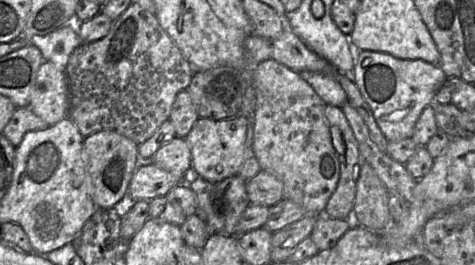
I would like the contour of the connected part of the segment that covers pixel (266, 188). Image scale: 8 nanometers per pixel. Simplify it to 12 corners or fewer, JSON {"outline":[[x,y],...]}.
{"outline":[[260,170],[245,182],[250,205],[283,200],[283,184]]}

